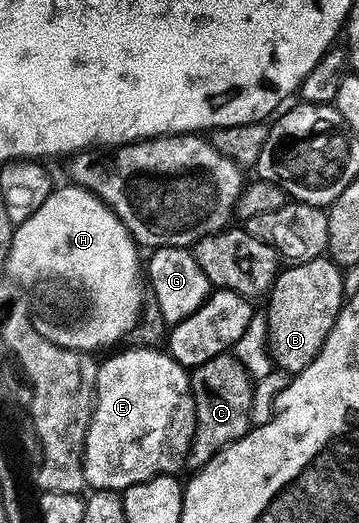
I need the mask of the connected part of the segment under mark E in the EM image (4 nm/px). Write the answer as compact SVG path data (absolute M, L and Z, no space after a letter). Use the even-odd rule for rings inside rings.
M135 345L101 362L96 368L96 401L92 405L92 420L84 438L82 462L84 482L98 491L123 493L130 485L138 485L155 475L166 475L176 463L176 451L187 456L195 422L192 409L192 380L189 372L174 361L167 350ZM176 427L176 447L172 430Z

